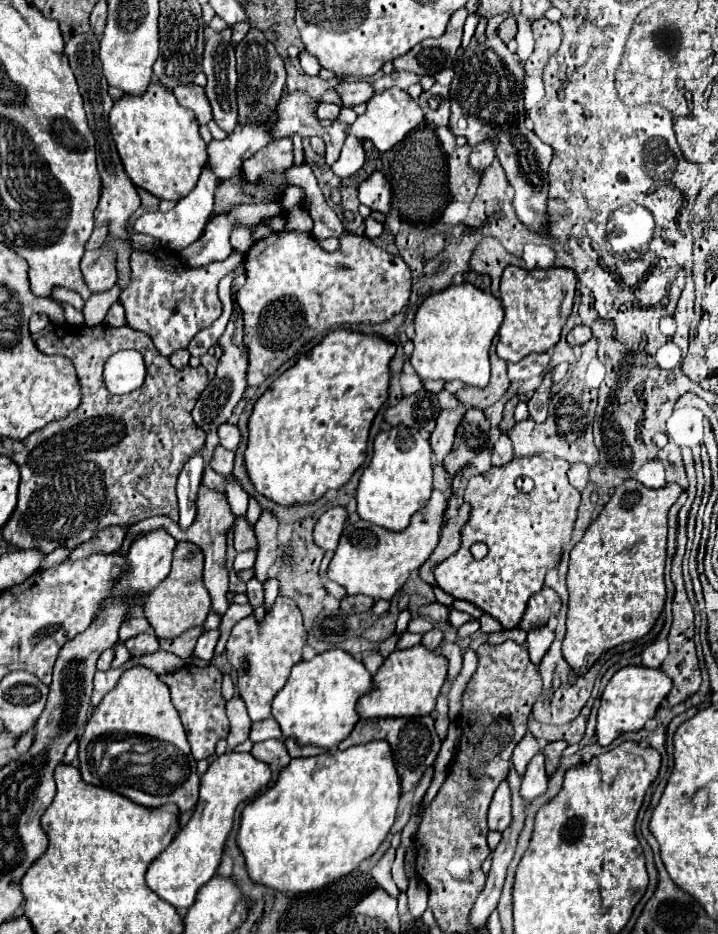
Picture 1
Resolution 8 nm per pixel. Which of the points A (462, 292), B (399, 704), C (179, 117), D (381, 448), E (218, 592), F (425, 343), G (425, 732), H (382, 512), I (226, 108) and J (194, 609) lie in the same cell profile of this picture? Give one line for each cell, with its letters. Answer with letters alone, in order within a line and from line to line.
A F
B
C
D H
E
G
I
J

